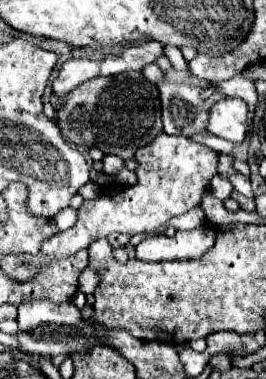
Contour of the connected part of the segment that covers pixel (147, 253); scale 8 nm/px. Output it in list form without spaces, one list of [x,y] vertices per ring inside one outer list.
[[[206,223],[194,231],[176,231],[176,235],[156,235],[146,237],[138,245],[140,261],[178,261],[178,259],[196,259],[202,257],[216,241],[218,227]]]

